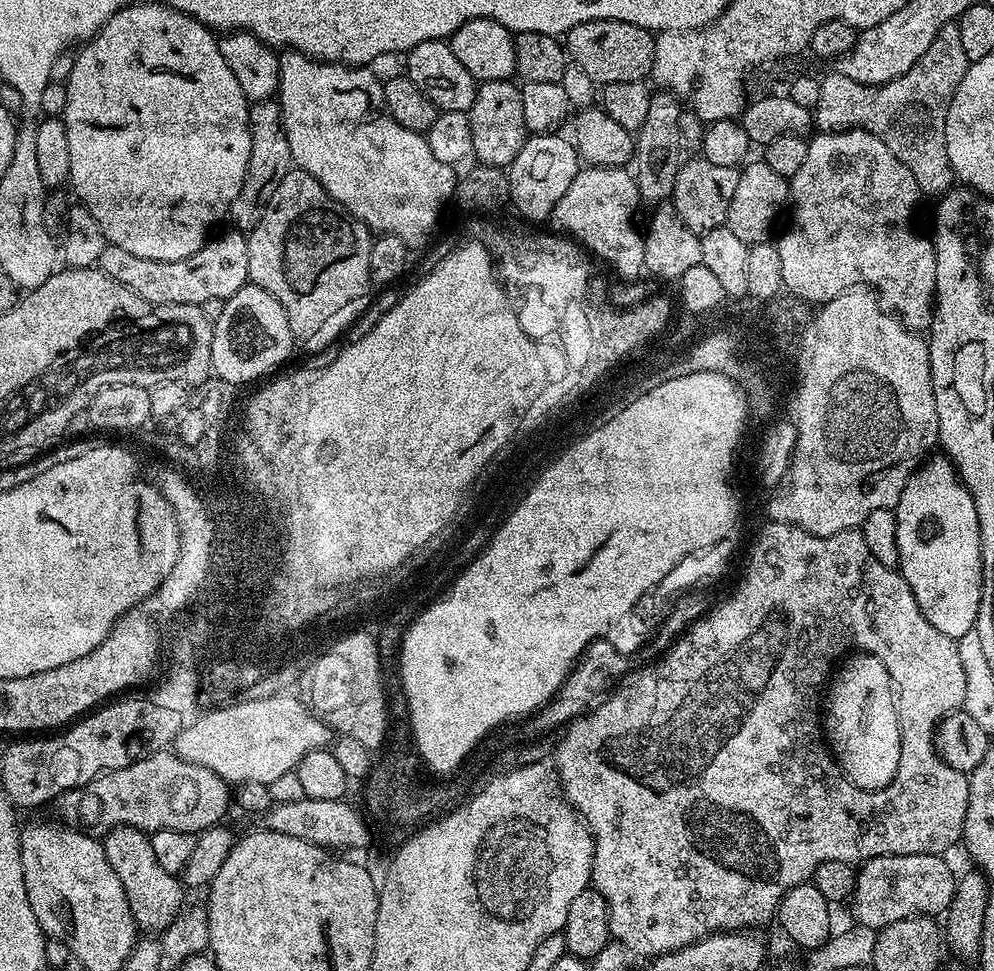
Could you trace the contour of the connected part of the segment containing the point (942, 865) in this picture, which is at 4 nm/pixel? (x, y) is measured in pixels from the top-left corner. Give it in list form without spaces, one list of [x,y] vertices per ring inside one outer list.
[[[943,855],[879,856],[863,861],[856,872],[856,886],[852,890],[850,905],[855,923],[877,930],[911,916],[939,917],[947,913],[954,898],[957,877],[952,876]]]

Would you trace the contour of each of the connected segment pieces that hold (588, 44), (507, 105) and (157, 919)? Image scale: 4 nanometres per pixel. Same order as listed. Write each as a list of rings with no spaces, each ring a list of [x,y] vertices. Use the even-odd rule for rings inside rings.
[[[591,20],[582,22],[578,26],[571,28],[566,34],[566,51],[570,57],[571,63],[577,64],[597,86],[613,84],[614,82],[638,82],[647,81],[652,71],[654,62],[654,46],[656,45],[656,36],[649,32],[647,28],[622,22],[621,20]]]
[[[485,80],[477,87],[476,100],[468,109],[472,131],[472,156],[479,163],[507,169],[518,158],[526,139],[522,118],[522,94],[512,80]]]
[[[118,826],[102,837],[102,843],[106,862],[110,862],[114,874],[118,874],[118,882],[122,882],[122,890],[126,890],[126,902],[130,902],[130,914],[134,914],[137,929],[145,928],[148,934],[163,933],[185,907],[186,892],[181,881],[158,866],[151,839],[136,828]]]

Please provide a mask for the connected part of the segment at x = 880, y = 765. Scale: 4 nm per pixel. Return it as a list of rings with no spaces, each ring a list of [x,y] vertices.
[[[852,654],[835,669],[822,700],[822,731],[844,779],[855,788],[878,790],[892,781],[900,757],[900,727],[890,674],[877,656]]]

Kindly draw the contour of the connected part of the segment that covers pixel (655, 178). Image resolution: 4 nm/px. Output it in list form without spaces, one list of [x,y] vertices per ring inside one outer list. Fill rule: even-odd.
[[[667,90],[653,91],[646,122],[642,122],[642,126],[634,133],[634,175],[638,194],[645,205],[660,206],[672,199],[674,182],[682,163],[681,115],[682,102],[674,93]]]

